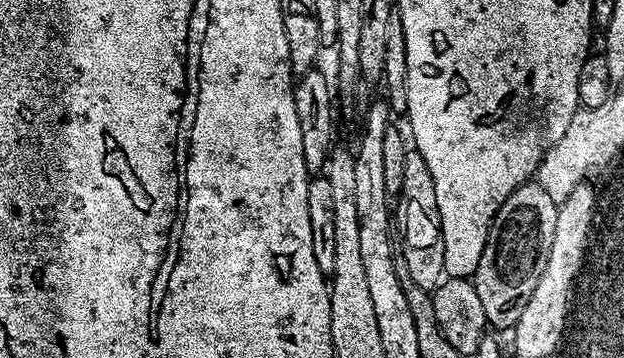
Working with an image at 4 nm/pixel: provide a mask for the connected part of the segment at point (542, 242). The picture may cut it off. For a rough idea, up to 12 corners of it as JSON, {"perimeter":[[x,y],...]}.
{"perimeter":[[538,182],[500,205],[472,282],[512,329],[552,250],[558,204]]}

